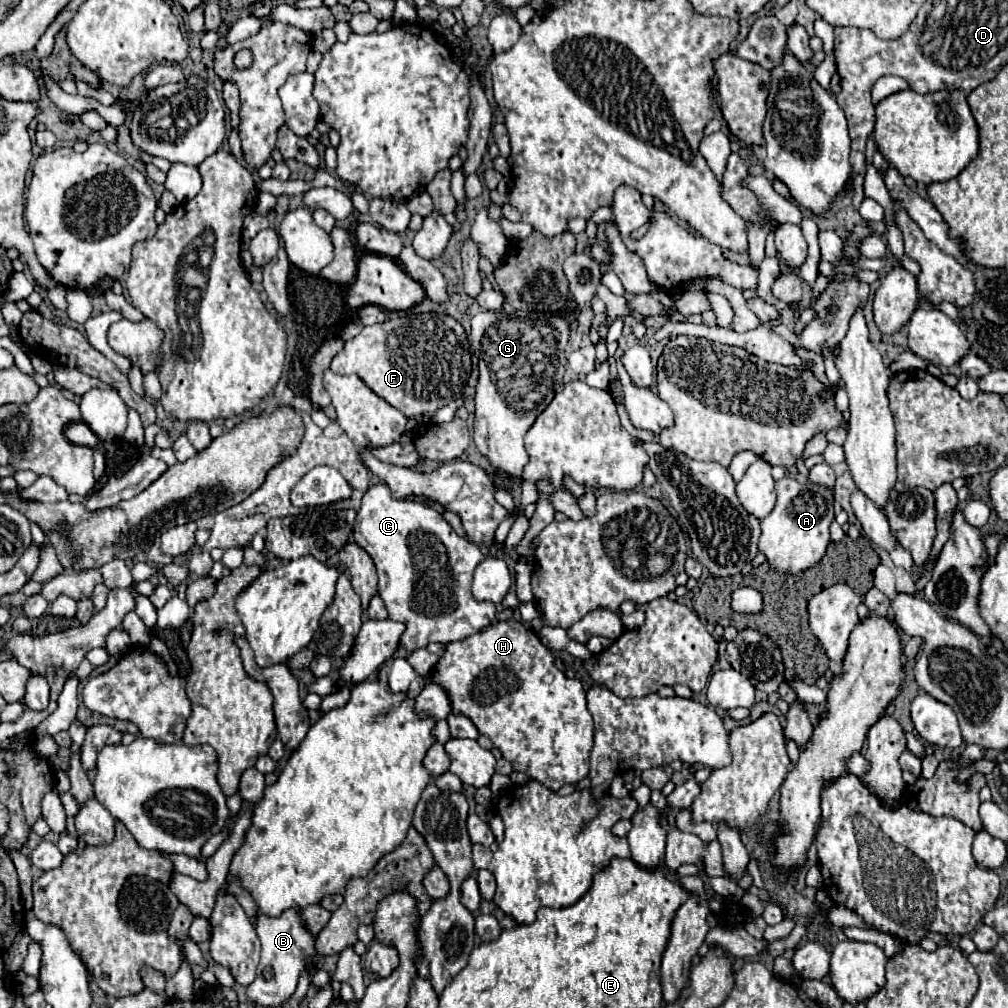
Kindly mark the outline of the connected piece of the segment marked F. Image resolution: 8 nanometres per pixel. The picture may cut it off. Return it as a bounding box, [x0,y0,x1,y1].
[331,313,471,417]

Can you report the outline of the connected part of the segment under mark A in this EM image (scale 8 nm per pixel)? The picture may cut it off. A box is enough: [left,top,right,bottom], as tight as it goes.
[759,477,833,573]

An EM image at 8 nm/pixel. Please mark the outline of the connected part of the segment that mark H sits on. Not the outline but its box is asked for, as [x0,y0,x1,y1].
[429,621,593,793]

